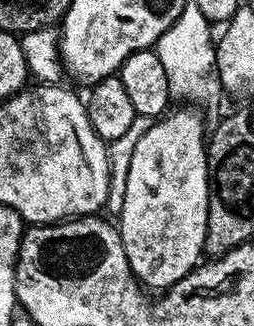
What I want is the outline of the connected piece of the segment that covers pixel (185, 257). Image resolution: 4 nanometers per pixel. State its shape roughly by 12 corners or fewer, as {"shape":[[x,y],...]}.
{"shape":[[166,112],[135,146],[119,232],[142,286],[197,268],[207,129]]}

